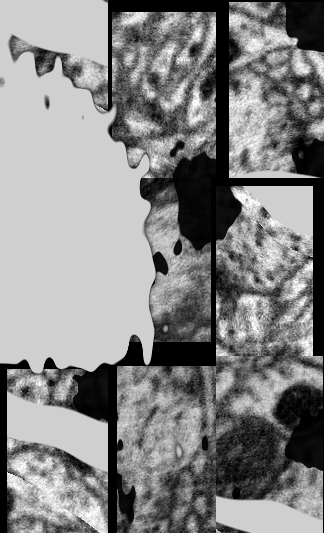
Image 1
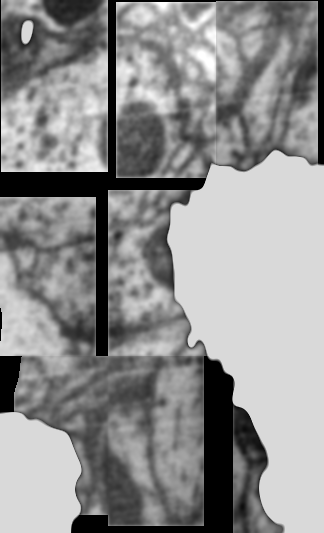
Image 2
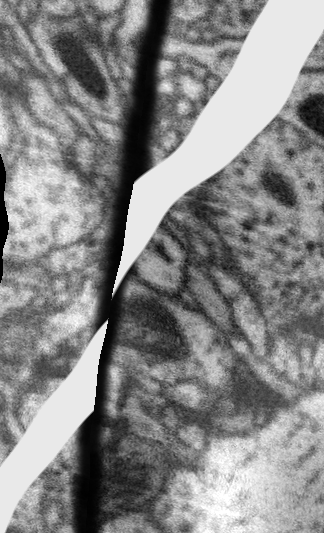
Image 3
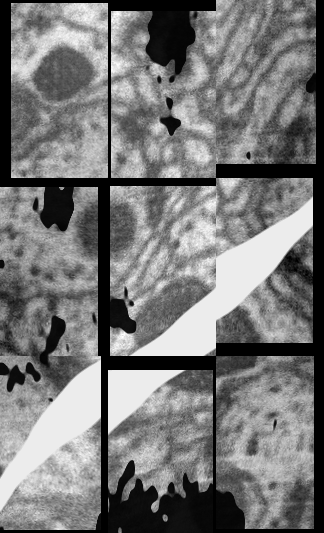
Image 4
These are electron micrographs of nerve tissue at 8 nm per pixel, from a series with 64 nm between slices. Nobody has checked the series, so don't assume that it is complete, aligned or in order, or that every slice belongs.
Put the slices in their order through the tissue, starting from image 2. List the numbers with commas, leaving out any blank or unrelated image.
2, 4, 1, 3

